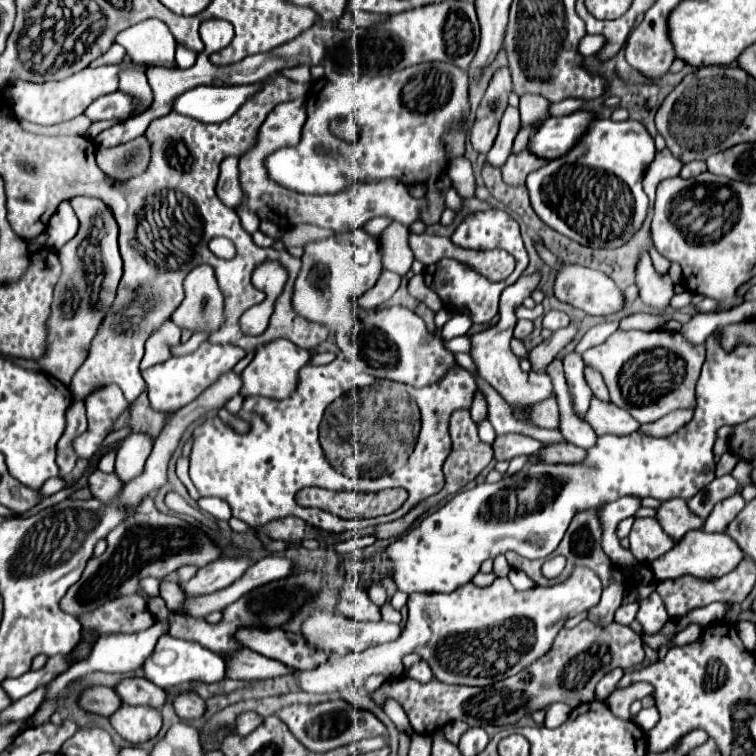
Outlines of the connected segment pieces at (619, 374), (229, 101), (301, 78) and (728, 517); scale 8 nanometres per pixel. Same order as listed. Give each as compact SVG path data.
M617 330L603 344L589 348L583 362L601 372L611 402L625 408L639 424L655 422L669 412L695 408L695 384L705 360L705 346L691 346L679 332L667 330Z
M257 84L255 86L195 86L189 92L183 92L183 94L179 94L173 100L173 112L197 118L199 122L207 122L207 124L211 124L211 122L223 122L229 116L233 116L237 112L237 108L255 90L257 90Z
M295 66L295 68L287 68L287 70L283 70L283 74L287 76L287 78L291 78L293 82L312 82L311 74L309 68L307 66Z
M737 492L737 496L723 500L721 504L717 504L717 508L713 508L711 516L705 520L703 530L705 532L725 532L727 526L731 524L731 520L741 512L741 494Z

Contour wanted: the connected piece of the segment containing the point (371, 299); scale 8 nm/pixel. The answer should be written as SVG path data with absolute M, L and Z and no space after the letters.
M383 270L379 280L375 282L373 288L369 288L359 300L357 300L357 308L361 310L373 310L373 308L379 308L383 306L399 288L401 284L401 276L395 274L395 272L389 272L389 270Z

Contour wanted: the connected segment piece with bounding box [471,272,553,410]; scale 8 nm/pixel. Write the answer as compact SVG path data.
M533 272L533 274L523 274L515 284L505 288L501 294L501 304L499 304L499 322L495 326L471 336L471 342L473 342L471 356L477 364L479 374L483 376L483 379L488 380L488 383L501 394L514 410L525 410L525 408L529 408L529 406L533 406L533 404L537 404L553 394L553 386L551 386L549 376L545 372L525 374L519 368L519 358L509 348L509 340L513 338L513 328L517 324L515 308L521 306L523 300L529 298L537 290L539 282L541 282L541 272Z

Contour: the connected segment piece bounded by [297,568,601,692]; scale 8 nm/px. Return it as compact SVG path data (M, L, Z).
M575 568L573 576L561 584L549 588L539 586L527 592L517 592L509 578L495 578L495 582L485 588L469 582L449 594L409 594L409 618L401 638L359 654L351 652L347 656L331 658L321 670L297 672L297 686L303 692L335 692L347 686L363 686L373 674L397 678L405 670L403 658L409 652L419 654L439 682L489 686L521 672L533 660L541 658L541 654L551 648L553 638L563 628L565 620L595 606L599 598L601 580L587 568Z

